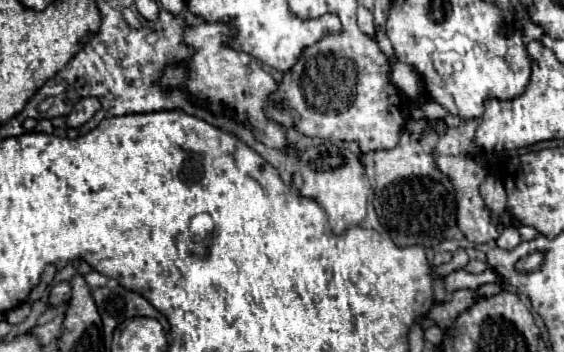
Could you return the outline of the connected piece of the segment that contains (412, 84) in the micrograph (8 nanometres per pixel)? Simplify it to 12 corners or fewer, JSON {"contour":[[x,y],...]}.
{"contour":[[392,62],[392,82],[406,98],[418,98],[418,74]]}

